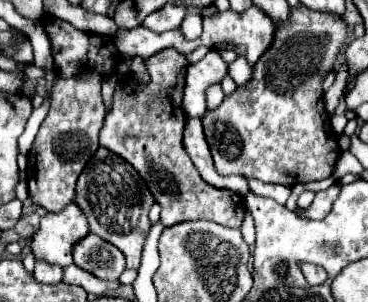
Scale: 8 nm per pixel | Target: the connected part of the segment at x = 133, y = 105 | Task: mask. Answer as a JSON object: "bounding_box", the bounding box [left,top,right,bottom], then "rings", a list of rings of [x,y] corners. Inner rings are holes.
{"bounding_box":[99,47,245,229],"rings":[[[167,47],[153,57],[145,59],[149,83],[141,83],[135,75],[121,81],[113,93],[113,105],[105,115],[105,123],[99,133],[99,143],[109,151],[129,161],[151,189],[155,203],[161,205],[161,223],[171,227],[183,221],[207,219],[223,227],[239,229],[245,217],[243,197],[229,191],[207,185],[195,165],[191,163],[183,147],[183,131],[187,115],[183,115],[183,89],[187,73],[187,57],[173,47]],[[161,99],[161,107],[153,107]]]}

